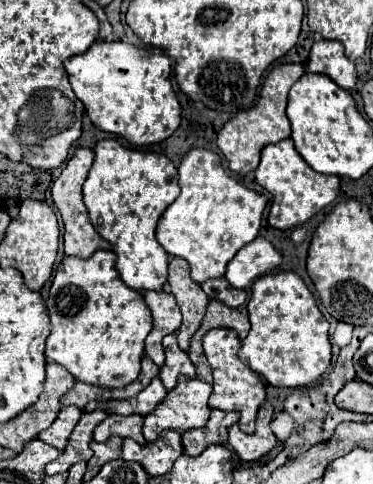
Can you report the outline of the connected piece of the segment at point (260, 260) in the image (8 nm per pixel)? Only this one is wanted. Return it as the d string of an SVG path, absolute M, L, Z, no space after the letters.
M257 236L227 266L225 278L235 288L247 288L253 280L257 280L259 276L277 268L279 264L281 264L281 254L273 248L273 244L269 240Z

